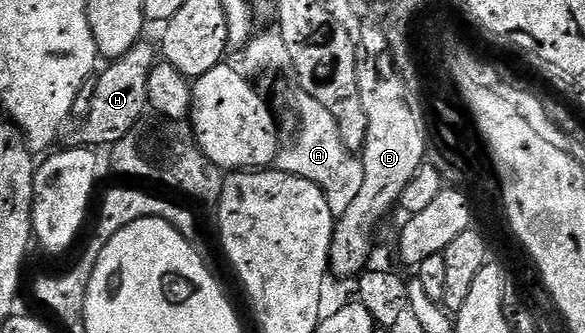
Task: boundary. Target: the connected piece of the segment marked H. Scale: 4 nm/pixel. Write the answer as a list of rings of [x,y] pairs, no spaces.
[[[138,41],[122,59],[112,60],[105,72],[97,75],[98,84],[91,97],[90,113],[80,120],[76,142],[90,149],[108,149],[143,118],[147,111],[147,77],[158,62],[159,51],[146,41]]]

